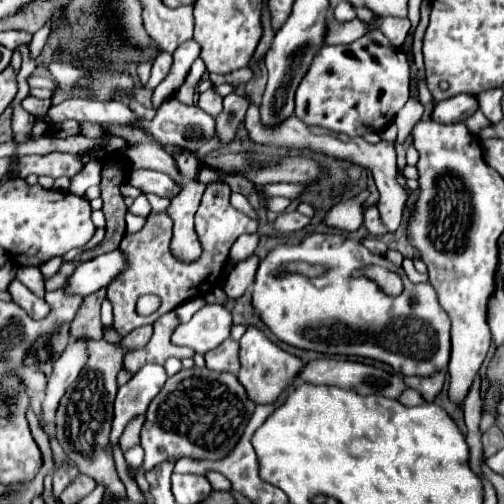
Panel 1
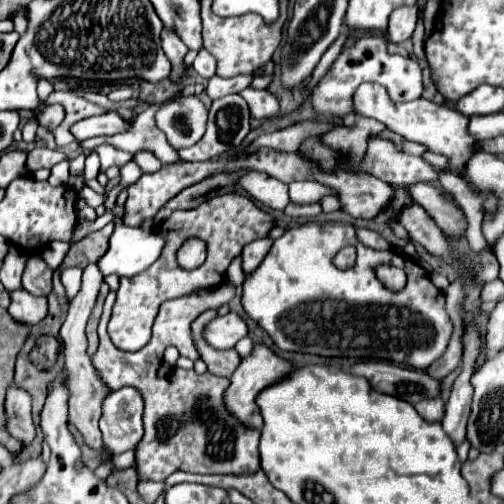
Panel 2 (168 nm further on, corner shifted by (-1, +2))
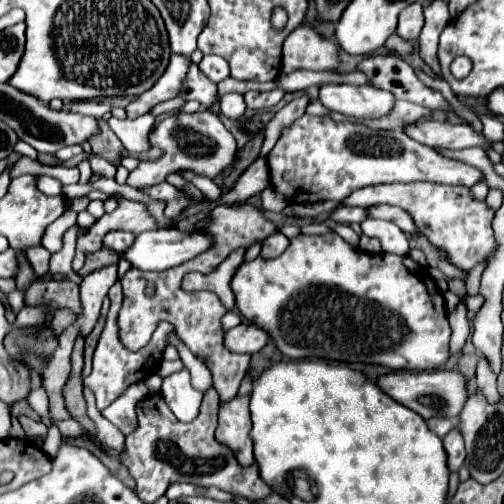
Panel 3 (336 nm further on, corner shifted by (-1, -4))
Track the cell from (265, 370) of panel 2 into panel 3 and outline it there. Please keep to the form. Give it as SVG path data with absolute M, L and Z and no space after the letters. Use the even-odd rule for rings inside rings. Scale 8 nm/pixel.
M235 396L231 402L219 408L219 428L215 432L215 438L219 440L219 444L227 444L227 448L235 452L235 458L243 466L251 466L255 462L249 430L249 396Z

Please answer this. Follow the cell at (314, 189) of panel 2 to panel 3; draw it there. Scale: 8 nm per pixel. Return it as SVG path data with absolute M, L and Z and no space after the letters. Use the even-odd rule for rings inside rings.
M415 182L415 184L377 184L355 190L347 196L345 206L361 206L369 208L375 204L391 204L405 208L415 224L419 226L421 234L429 238L429 242L441 250L445 250L445 258L449 264L463 272L471 272L477 264L487 264L487 260L495 254L495 234L491 228L493 210L487 202L477 200L471 188L463 186L443 186L431 182Z

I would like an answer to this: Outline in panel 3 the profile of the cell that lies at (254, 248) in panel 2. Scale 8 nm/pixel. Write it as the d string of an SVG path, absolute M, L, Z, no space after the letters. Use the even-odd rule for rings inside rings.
M275 232L267 240L263 240L261 256L263 258L277 258L281 252L285 252L287 246L289 246L289 238L285 234L281 234L281 232Z

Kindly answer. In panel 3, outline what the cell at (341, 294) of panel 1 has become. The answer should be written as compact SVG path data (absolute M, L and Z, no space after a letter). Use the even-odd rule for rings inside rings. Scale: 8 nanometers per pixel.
M335 232L323 236L299 234L281 256L273 260L263 260L259 256L251 262L243 262L231 280L231 288L239 312L267 330L277 348L289 358L365 362L381 364L391 370L435 370L451 356L451 326L447 324L445 300L429 270L409 256L387 252L365 254Z

